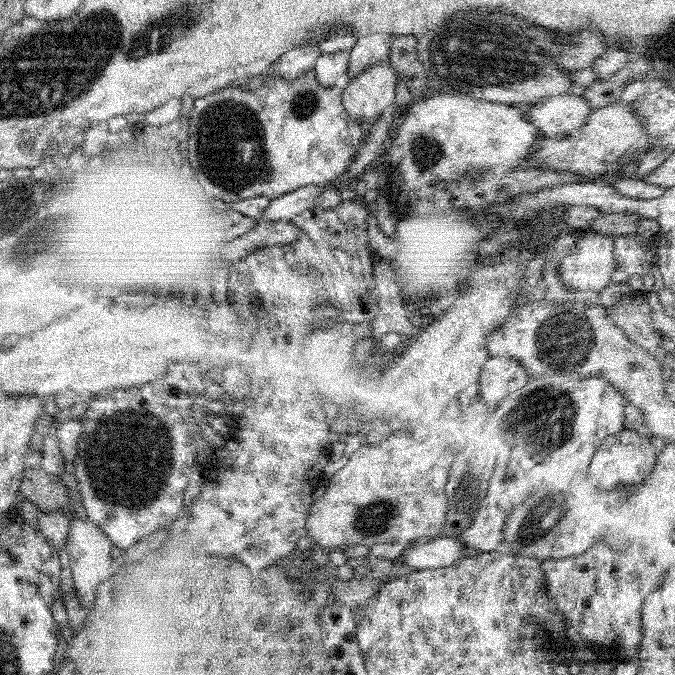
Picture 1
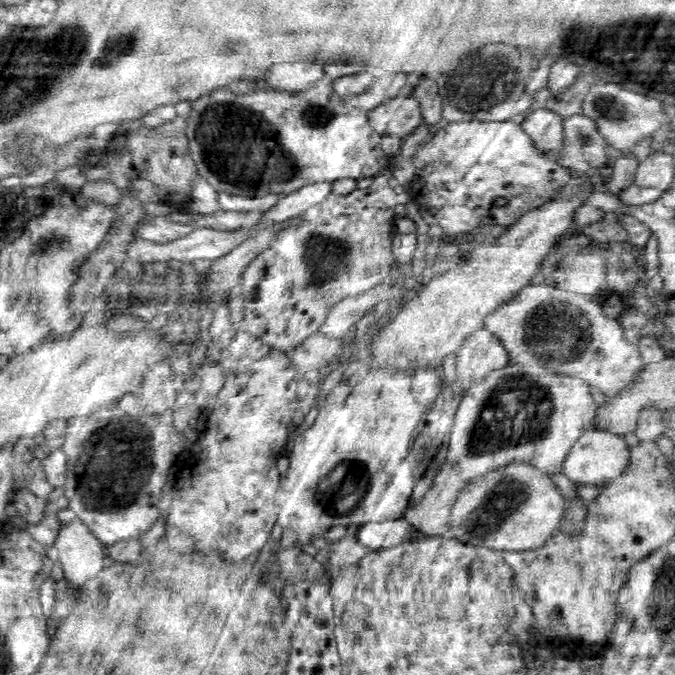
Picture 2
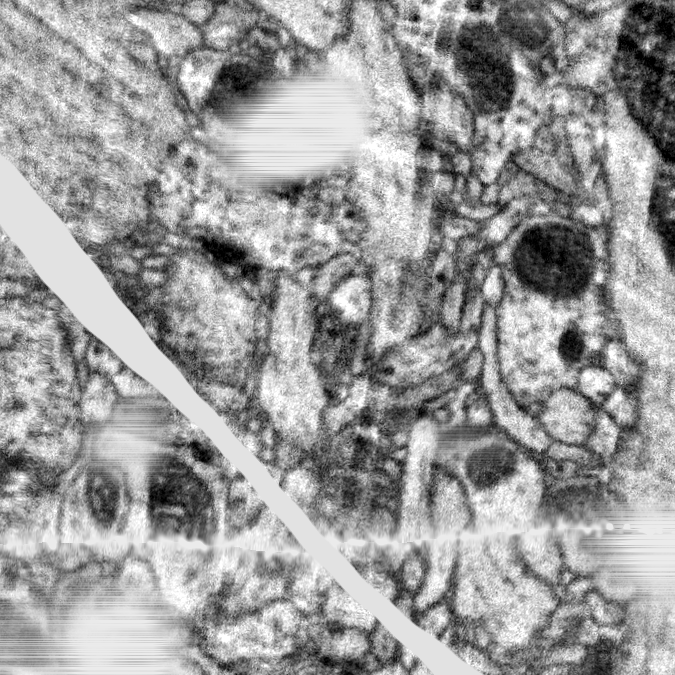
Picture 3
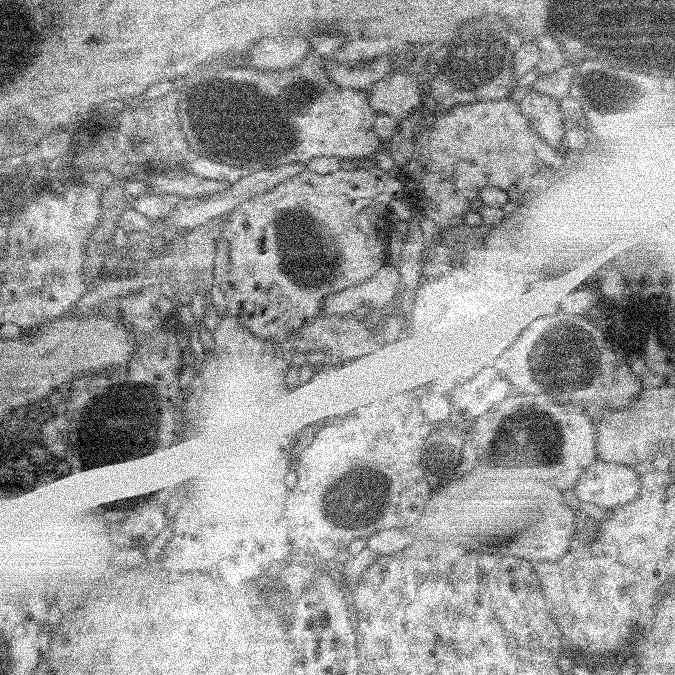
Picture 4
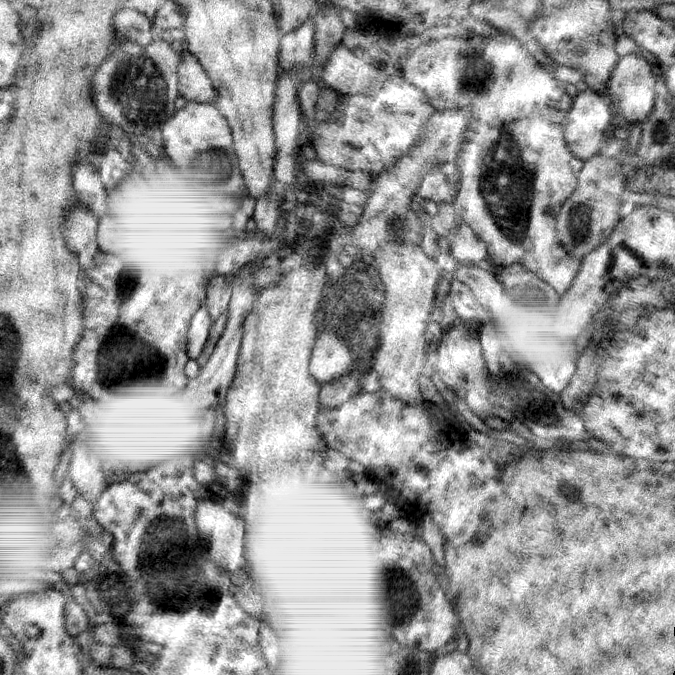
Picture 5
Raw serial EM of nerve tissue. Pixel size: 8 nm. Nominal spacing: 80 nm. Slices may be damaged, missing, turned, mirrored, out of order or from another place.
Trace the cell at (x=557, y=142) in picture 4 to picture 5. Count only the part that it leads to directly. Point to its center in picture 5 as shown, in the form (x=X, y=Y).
(x=194, y=83)

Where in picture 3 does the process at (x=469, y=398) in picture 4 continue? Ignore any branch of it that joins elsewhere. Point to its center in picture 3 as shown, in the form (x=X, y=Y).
(x=247, y=492)

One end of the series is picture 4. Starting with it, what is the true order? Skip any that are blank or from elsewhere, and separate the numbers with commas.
4, 2, 1, 3, 5

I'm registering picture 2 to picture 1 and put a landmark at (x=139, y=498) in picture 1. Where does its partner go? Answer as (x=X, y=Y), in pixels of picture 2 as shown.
(x=125, y=506)

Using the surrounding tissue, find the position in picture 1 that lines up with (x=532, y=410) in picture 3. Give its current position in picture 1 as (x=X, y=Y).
(x=364, y=128)

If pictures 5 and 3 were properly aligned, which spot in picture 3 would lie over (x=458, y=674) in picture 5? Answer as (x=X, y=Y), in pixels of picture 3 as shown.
(x=159, y=30)

